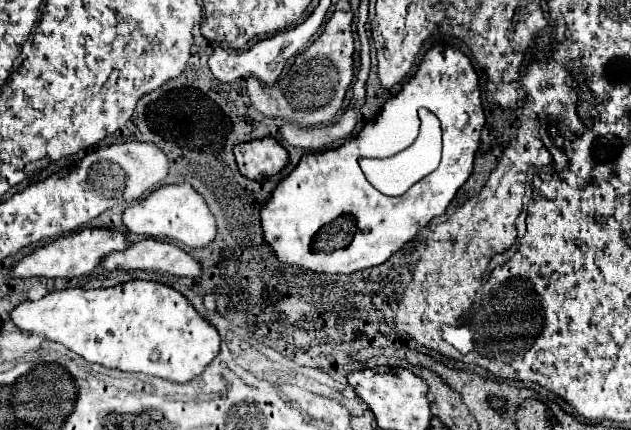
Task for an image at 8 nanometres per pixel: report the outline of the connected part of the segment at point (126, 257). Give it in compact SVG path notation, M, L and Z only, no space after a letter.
M153 238L131 244L123 252L109 254L109 258L101 262L101 266L107 270L139 268L139 270L159 270L173 276L189 276L189 278L201 276L201 262L197 262L195 256L191 256L189 252L185 252L175 244L159 242Z

